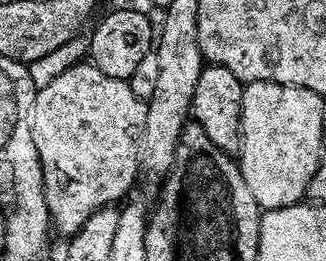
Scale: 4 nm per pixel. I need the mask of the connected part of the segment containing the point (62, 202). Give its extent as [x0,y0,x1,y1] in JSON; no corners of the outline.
[30,61,148,237]

